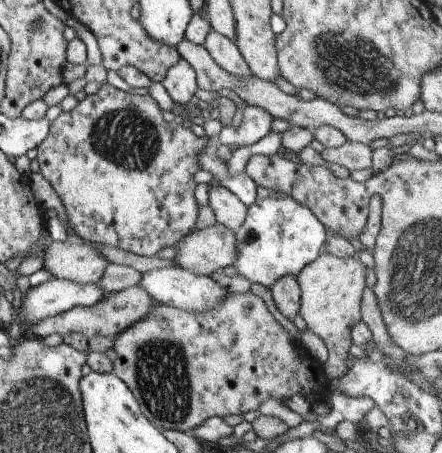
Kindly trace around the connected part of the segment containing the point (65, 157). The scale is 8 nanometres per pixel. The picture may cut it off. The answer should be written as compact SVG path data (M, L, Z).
M104 83L100 84L96 93L91 96L85 96L76 106L68 112L61 112L54 121L50 121L49 130L46 137L35 147L37 149L36 160L39 163L39 173L54 189L56 195L60 198L65 209L69 226L76 236L84 242L99 243L102 245L110 245L134 253L134 255L145 255L150 257L160 251L162 247L175 245L186 234L194 231L194 221L198 215L198 207L195 198L194 173L201 169L198 154L207 144L207 136L197 137L191 129L184 128L174 121L166 122L162 118L162 105L148 94L142 96L138 93L128 93L116 87Z

